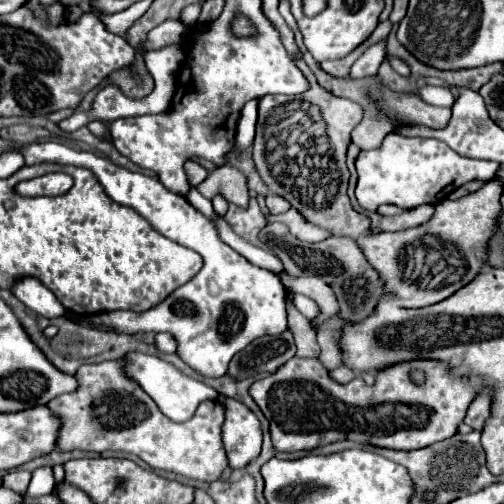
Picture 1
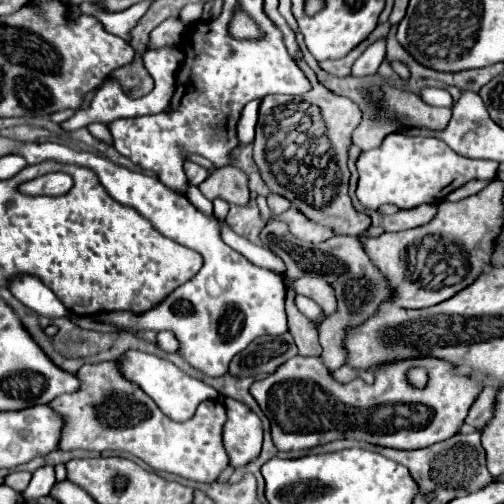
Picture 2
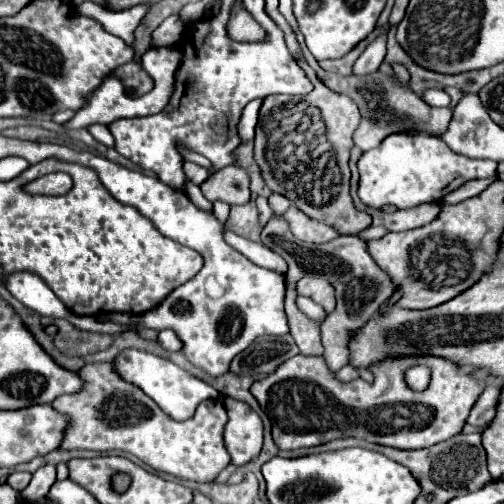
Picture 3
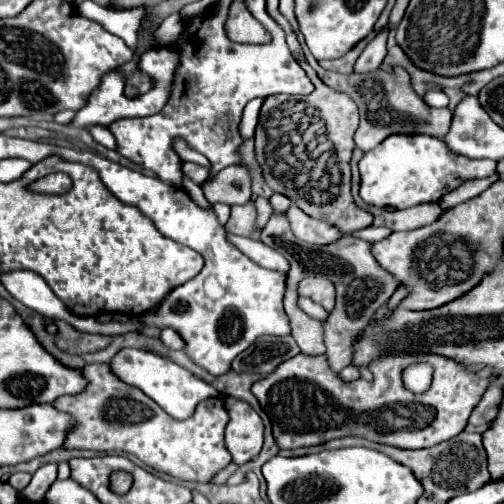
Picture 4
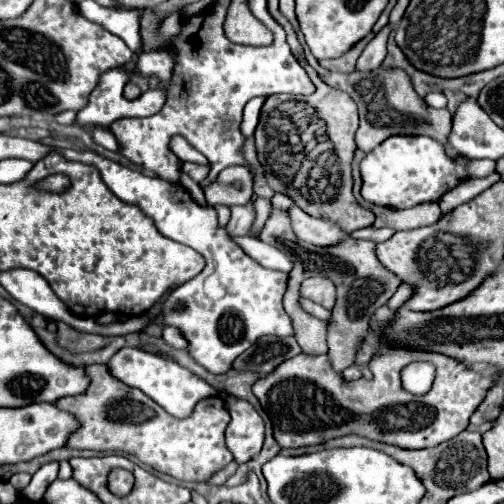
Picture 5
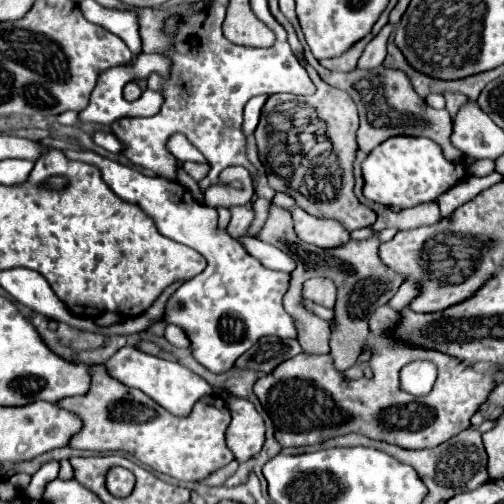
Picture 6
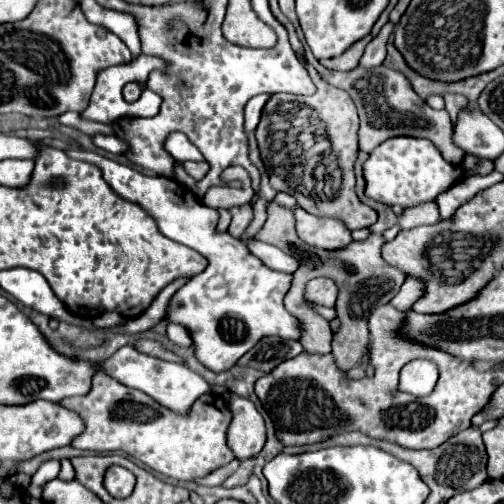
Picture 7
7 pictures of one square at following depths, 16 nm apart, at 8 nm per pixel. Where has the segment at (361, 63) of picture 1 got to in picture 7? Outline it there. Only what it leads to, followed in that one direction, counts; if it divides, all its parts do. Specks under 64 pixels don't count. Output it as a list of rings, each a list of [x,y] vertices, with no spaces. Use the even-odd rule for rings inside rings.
[[[388,22],[380,30],[380,34],[376,38],[372,38],[372,42],[366,46],[358,66],[362,66],[362,68],[376,68],[376,66],[380,66],[384,62],[384,58],[386,58],[386,42],[388,42],[388,36],[390,36],[392,28],[394,28],[394,24]]]

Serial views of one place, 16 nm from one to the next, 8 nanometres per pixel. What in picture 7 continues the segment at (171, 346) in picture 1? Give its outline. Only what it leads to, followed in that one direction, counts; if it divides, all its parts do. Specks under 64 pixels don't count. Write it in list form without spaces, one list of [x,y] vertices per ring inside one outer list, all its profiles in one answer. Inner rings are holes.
[[[168,324],[166,336],[168,336],[168,340],[174,342],[176,346],[192,346],[192,340],[190,340],[188,332],[186,332],[182,326],[178,326],[178,324]]]

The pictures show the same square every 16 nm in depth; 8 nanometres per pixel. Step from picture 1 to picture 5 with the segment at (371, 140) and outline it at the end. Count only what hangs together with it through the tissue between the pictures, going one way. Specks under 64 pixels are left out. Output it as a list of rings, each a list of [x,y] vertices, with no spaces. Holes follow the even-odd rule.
[[[304,46],[306,52],[306,60],[308,64],[318,72],[318,76],[332,88],[346,92],[360,110],[360,128],[356,132],[356,146],[360,150],[354,152],[354,178],[360,178],[358,174],[358,164],[364,158],[364,152],[370,152],[372,148],[376,148],[380,142],[384,142],[388,136],[394,134],[424,134],[430,138],[436,138],[438,142],[444,144],[448,156],[459,156],[447,141],[448,132],[450,132],[450,112],[446,108],[438,110],[430,108],[414,90],[410,84],[410,78],[402,78],[402,72],[396,72],[396,68],[392,68],[390,72],[352,72],[352,74],[340,74],[340,72],[328,72],[324,68],[318,66],[318,62],[314,60],[314,56],[308,52],[308,48]]]

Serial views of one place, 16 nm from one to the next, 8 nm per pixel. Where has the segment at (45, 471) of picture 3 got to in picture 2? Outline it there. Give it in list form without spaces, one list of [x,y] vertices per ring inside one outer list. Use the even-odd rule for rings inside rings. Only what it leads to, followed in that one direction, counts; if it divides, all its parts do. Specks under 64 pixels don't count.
[[[42,466],[42,468],[38,468],[38,470],[32,474],[30,486],[26,488],[24,496],[26,496],[26,498],[46,496],[46,494],[52,490],[54,484],[56,484],[56,480],[54,480],[54,468],[52,468],[52,466]]]

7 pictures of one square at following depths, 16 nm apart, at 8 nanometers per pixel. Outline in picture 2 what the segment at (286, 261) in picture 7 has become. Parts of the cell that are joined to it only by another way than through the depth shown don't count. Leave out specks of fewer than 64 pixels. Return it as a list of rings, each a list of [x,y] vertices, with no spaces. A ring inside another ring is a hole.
[[[218,220],[218,224],[220,224],[220,236],[222,236],[222,240],[228,242],[236,252],[240,252],[242,256],[246,256],[252,264],[262,266],[262,268],[272,270],[272,272],[278,272],[278,274],[286,270],[284,262],[280,262],[280,258],[274,252],[270,252],[270,250],[266,250],[262,246],[256,246],[256,244],[248,242],[246,238],[240,238],[238,234],[234,234],[228,228],[228,224],[224,220]]]

